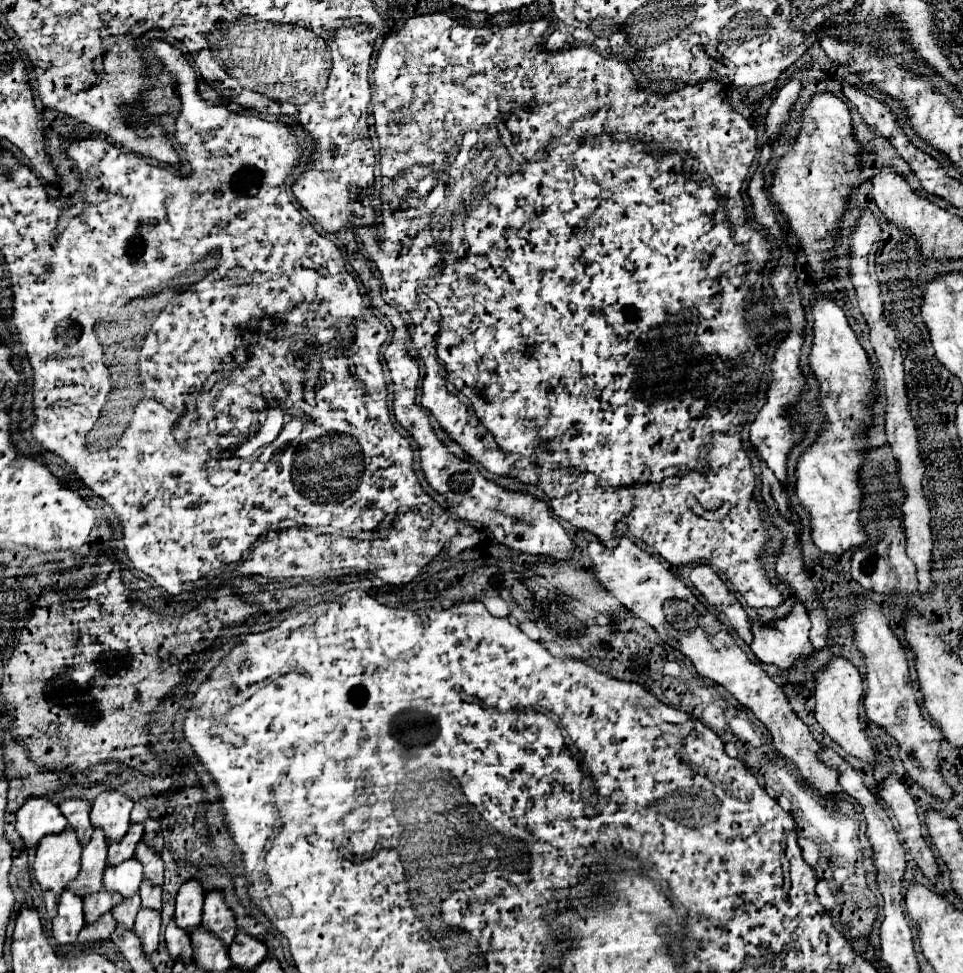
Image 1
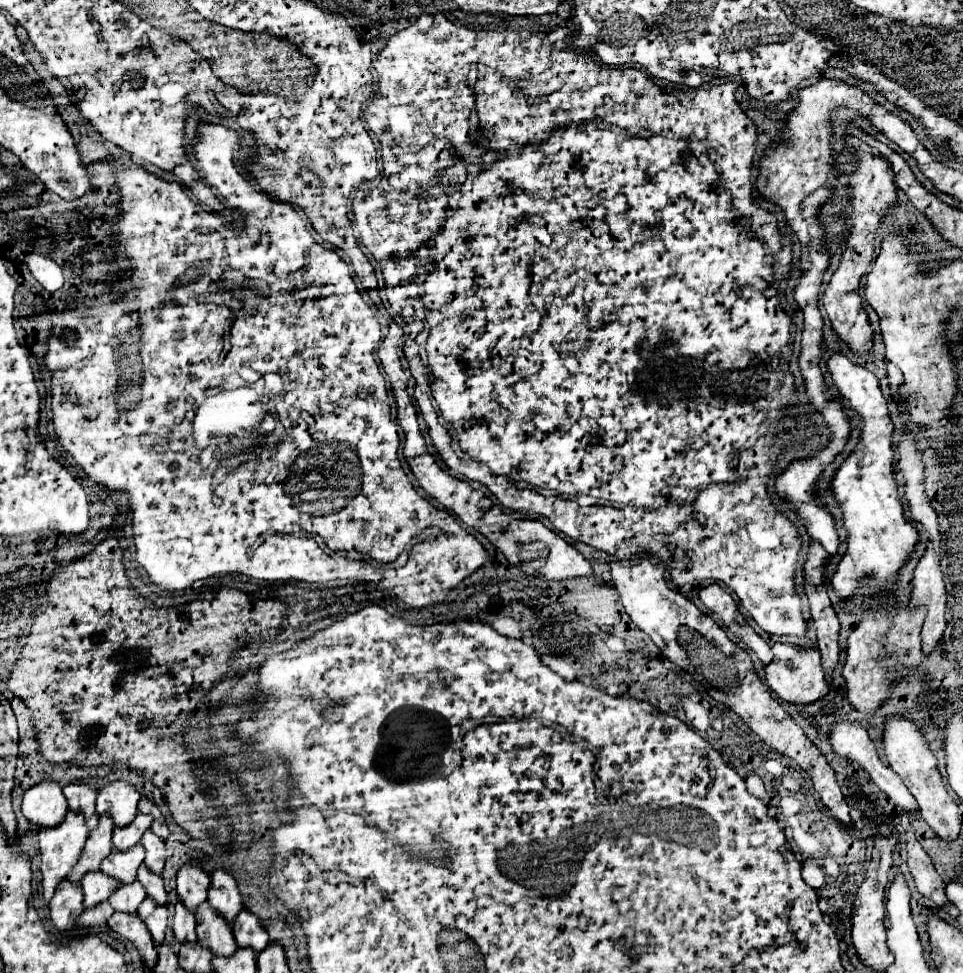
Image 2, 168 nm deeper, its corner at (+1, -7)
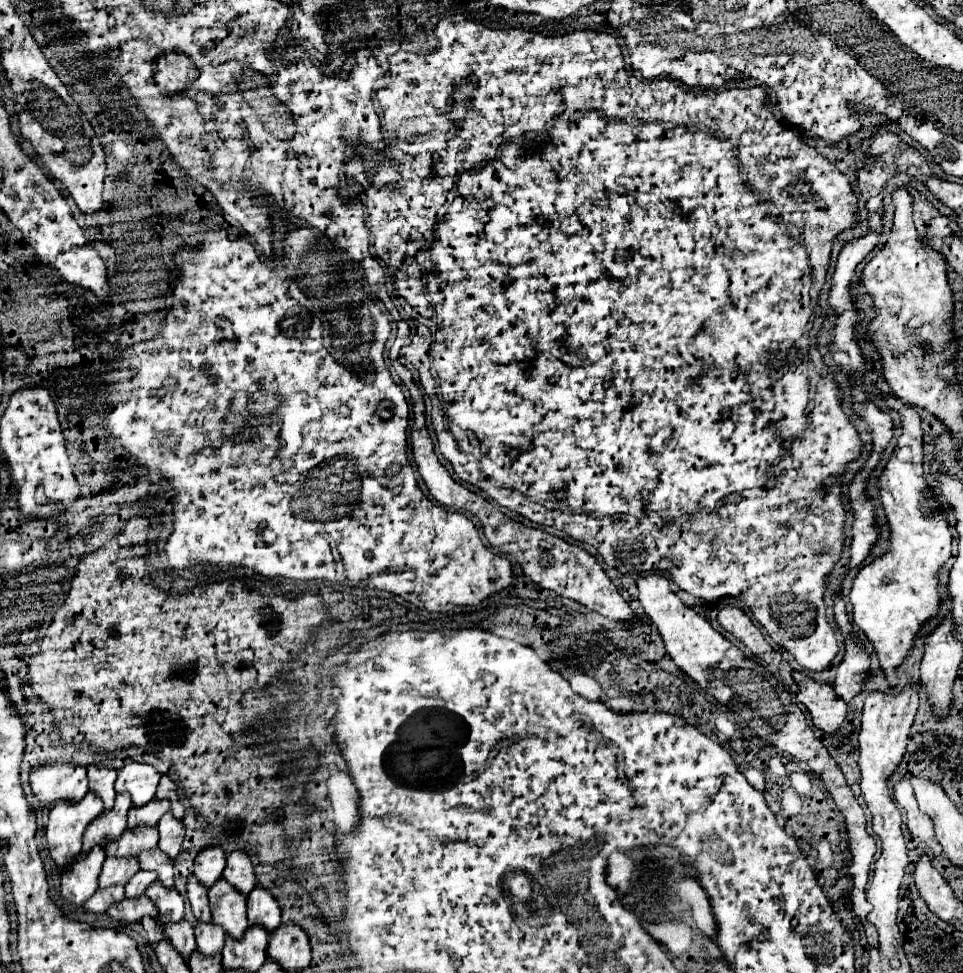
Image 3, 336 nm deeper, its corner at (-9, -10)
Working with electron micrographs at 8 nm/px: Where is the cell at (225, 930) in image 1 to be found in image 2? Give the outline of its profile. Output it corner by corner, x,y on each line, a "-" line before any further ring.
222,869
212,873
212,883
208,889
208,903
214,909
220,909
224,919
228,921
236,919
236,915
244,909
244,903
242,903
242,895
232,875
228,875

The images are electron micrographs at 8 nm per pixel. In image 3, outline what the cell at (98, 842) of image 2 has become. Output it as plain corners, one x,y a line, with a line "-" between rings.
118,794
114,808
104,810
102,816
98,816
98,820
94,820
94,824
90,824
90,828
86,830
82,852
90,854
94,846
106,846
106,842
118,840
118,836
122,836
122,832
126,830
126,814
130,806
130,796

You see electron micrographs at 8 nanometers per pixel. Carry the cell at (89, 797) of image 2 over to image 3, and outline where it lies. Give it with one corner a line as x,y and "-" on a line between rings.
88,766
88,790
94,792
96,796
100,796
104,808
112,808
112,804
114,804
114,796
116,796
114,780
116,780
114,770

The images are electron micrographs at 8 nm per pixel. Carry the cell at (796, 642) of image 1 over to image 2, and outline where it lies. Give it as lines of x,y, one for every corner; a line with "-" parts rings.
774,643
772,653
774,653
774,661
766,667
766,683
770,685
770,689
780,699
784,699
788,703
808,705
808,703
814,703
814,701
818,701
818,699
828,695
828,685
824,681
824,669
822,669
820,653
816,649
798,651
792,645

